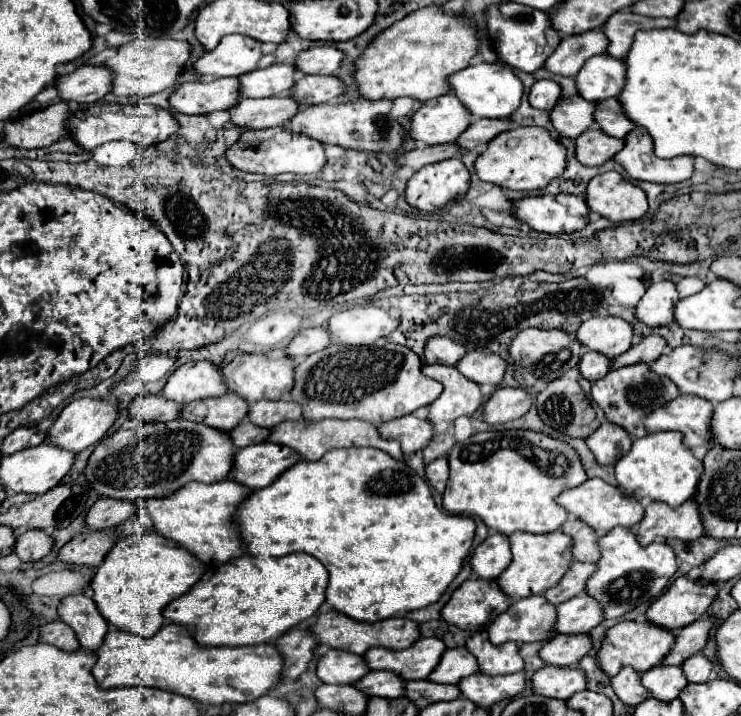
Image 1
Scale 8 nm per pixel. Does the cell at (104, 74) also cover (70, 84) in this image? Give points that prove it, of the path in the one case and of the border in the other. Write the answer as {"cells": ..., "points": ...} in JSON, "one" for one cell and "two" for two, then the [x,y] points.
{"cells":"one","points":[[78,90]]}

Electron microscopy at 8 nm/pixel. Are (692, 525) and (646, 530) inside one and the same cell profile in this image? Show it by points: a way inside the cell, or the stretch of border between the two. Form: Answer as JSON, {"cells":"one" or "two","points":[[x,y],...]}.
{"cells":"one","points":[[669,524]]}

